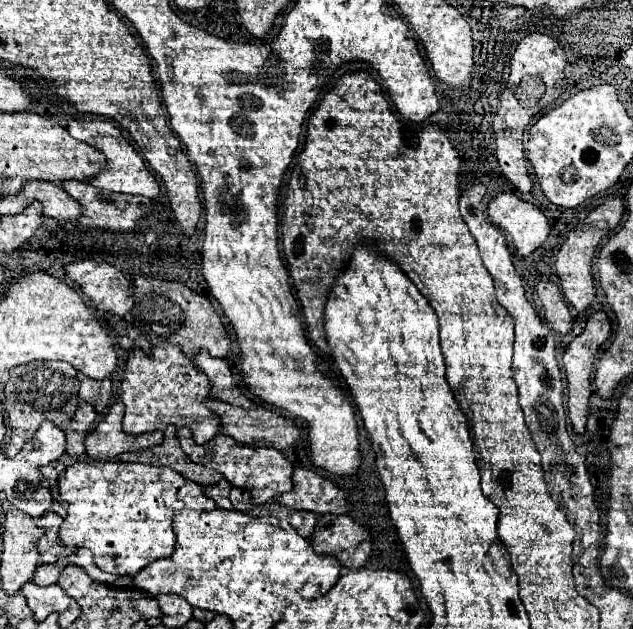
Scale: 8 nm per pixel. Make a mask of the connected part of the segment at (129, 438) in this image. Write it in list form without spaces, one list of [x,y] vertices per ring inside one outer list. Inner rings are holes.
[[[117,400],[107,416],[93,426],[85,440],[85,452],[91,460],[109,460],[123,452],[137,452],[163,442],[163,432],[125,434],[121,430],[121,402]]]

